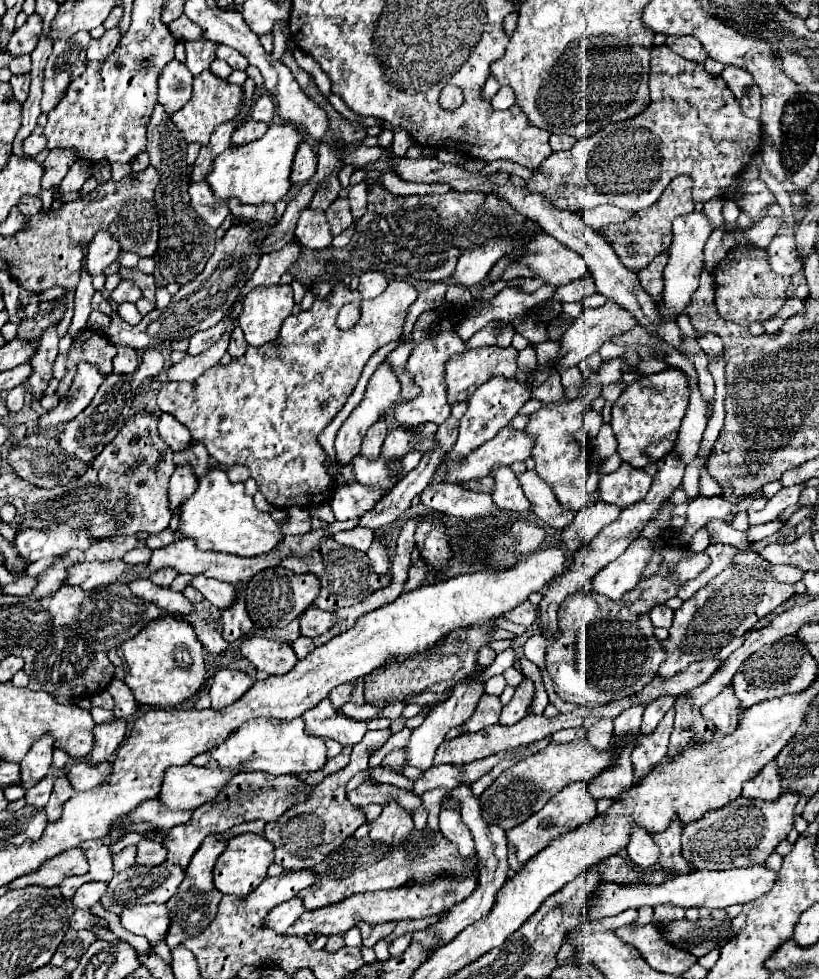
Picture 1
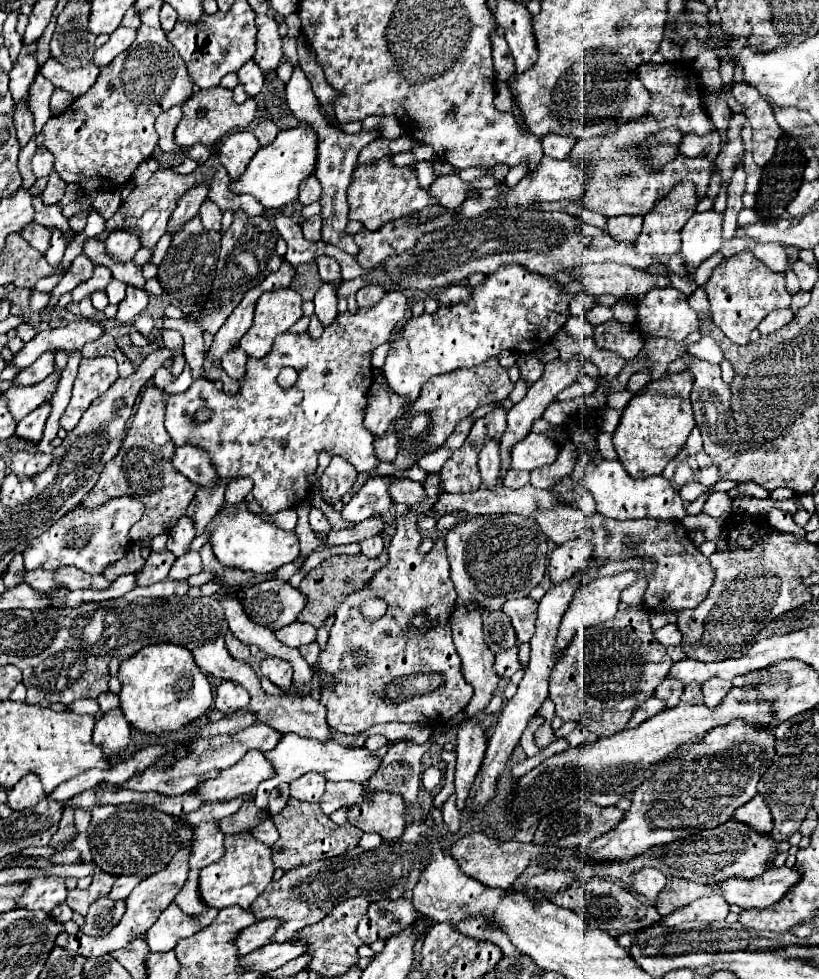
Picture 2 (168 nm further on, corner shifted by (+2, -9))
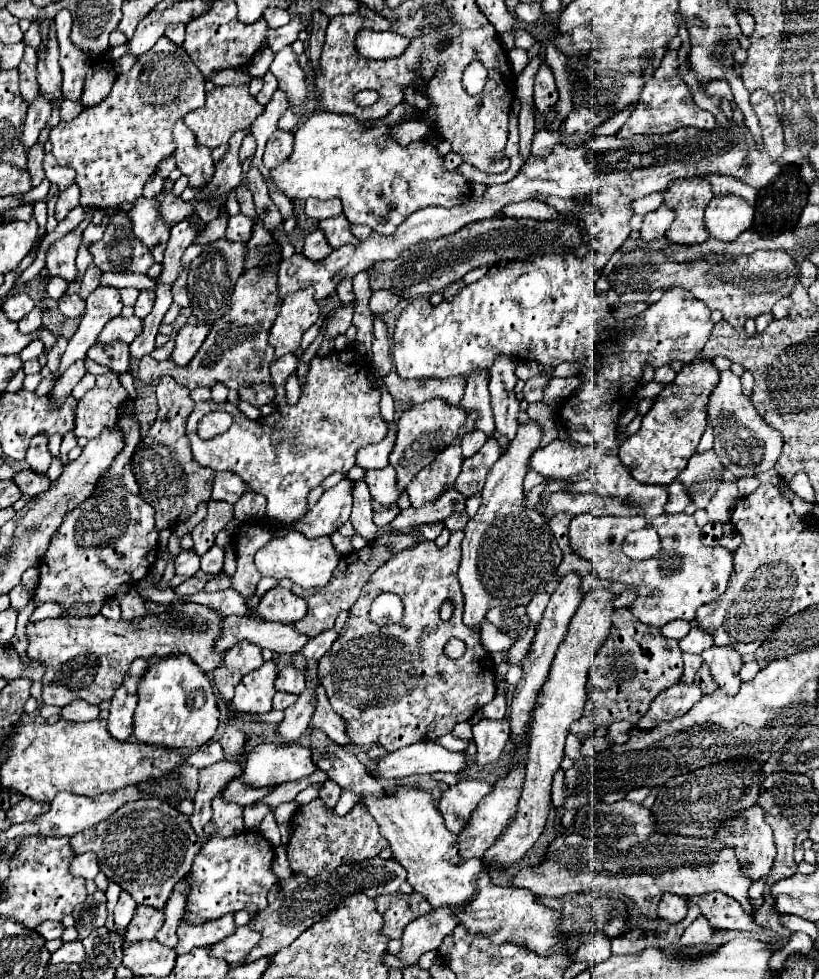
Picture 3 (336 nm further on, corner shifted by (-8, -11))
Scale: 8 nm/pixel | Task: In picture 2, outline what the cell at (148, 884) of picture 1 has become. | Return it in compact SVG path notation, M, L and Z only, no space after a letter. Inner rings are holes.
M110 895L96 899L96 903L88 909L86 925L82 927L88 935L108 933L126 913L126 901L114 901Z

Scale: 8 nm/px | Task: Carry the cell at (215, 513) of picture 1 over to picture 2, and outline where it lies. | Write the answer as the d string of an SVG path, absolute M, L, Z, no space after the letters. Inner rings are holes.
M240 501L236 505L224 503L222 509L216 513L216 517L204 529L204 535L208 535L208 543L212 545L216 559L230 569L254 573L276 571L278 567L294 561L300 555L296 535L292 531L284 531L272 523L262 521L256 513L248 509L246 501Z

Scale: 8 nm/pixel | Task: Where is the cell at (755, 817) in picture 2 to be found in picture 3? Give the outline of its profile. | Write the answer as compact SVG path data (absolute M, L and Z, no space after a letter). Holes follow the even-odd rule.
M752 805L744 809L742 813L736 813L734 819L728 819L714 835L714 841L718 841L722 847L732 847L736 853L736 859L744 867L744 875L754 883L762 877L766 877L772 869L776 847L770 827L766 827L766 821L762 819L762 809L758 805Z

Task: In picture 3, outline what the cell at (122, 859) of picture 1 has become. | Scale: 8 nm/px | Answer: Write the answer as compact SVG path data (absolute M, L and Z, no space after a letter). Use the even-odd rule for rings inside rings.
M96 891L94 895L88 895L82 907L78 905L72 911L72 917L76 919L76 929L78 929L78 941L86 939L90 931L102 927L106 923L106 895L102 891Z

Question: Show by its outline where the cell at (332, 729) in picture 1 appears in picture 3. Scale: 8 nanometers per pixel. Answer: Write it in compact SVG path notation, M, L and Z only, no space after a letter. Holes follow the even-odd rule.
M196 603L162 605L160 611L148 611L144 619L136 621L112 621L104 615L44 619L26 627L30 637L26 655L42 661L46 667L42 691L46 705L64 707L74 699L98 705L114 695L114 687L122 685L136 657L188 655L204 673L214 671L224 659L224 655L214 655L214 651L210 651L210 643L218 639L220 621L220 613Z

